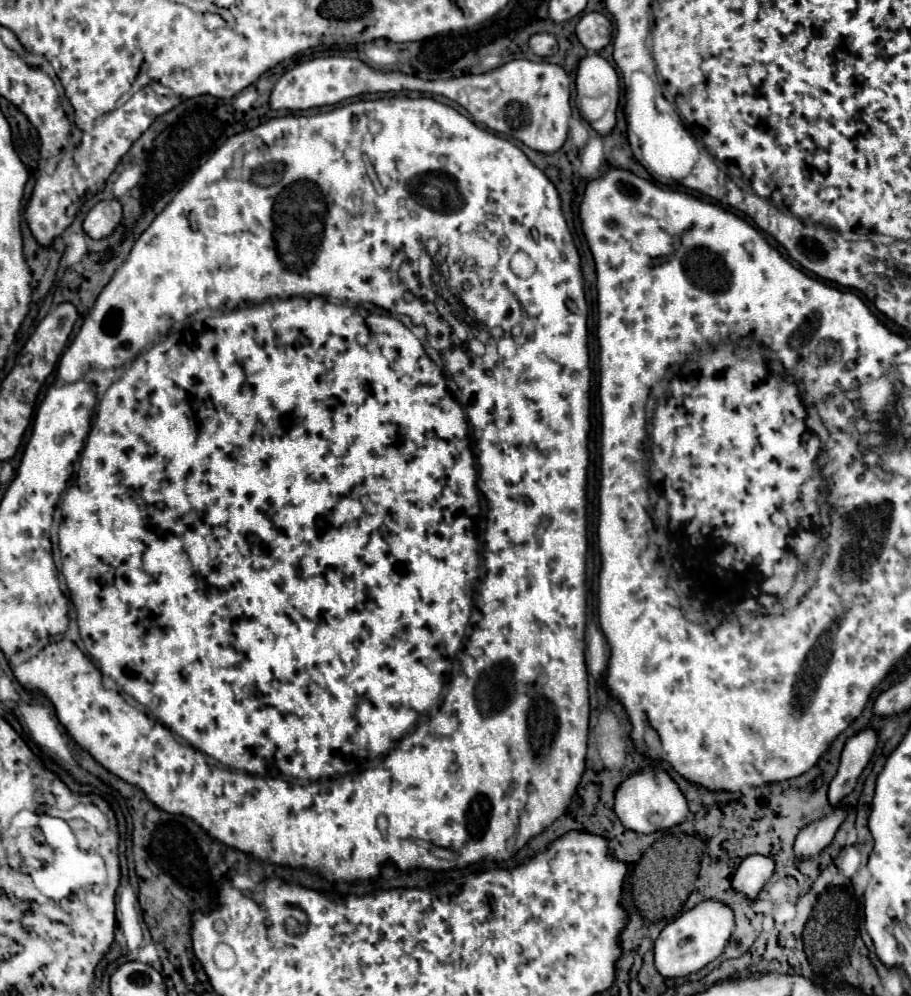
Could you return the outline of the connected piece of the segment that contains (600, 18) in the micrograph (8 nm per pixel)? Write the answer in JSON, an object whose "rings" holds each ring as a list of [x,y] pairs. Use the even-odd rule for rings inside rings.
{"rings":[[[584,13],[576,25],[576,35],[588,51],[600,51],[612,39],[612,23],[602,13]]]}

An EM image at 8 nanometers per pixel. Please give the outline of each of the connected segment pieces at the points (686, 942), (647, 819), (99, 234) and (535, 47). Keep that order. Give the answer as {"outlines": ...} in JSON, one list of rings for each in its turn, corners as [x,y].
{"outlines":[[[[702,901],[694,909],[682,913],[678,919],[674,919],[670,925],[662,929],[654,943],[654,967],[662,977],[674,979],[674,977],[686,977],[702,967],[706,967],[710,961],[722,955],[730,933],[734,929],[734,915],[732,909],[720,901]]],[[[654,769],[640,771],[640,773],[628,777],[618,787],[614,813],[618,815],[618,819],[622,821],[622,825],[626,829],[630,829],[634,833],[642,833],[642,835],[650,835],[650,833],[664,831],[664,829],[670,829],[674,825],[680,825],[690,815],[688,805],[686,805],[686,799],[680,793],[678,785],[670,779],[668,773],[654,771]]],[[[116,199],[100,201],[88,211],[82,223],[82,229],[86,231],[88,237],[102,239],[102,237],[108,237],[116,229],[120,219],[122,219],[122,205]]],[[[536,33],[530,37],[528,41],[528,47],[540,55],[540,57],[550,57],[558,51],[558,43],[556,43],[556,37],[554,35],[548,35],[548,33]]]]}

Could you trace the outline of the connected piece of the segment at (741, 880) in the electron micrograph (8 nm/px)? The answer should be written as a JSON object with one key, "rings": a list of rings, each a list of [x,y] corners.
{"rings":[[[750,855],[738,865],[730,885],[742,897],[754,901],[762,891],[762,887],[766,885],[766,881],[772,877],[772,873],[774,873],[774,861],[770,857]]]}

